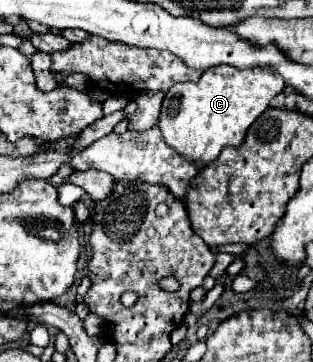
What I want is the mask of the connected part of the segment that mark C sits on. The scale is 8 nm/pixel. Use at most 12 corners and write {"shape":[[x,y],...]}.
{"shape":[[206,69],[166,93],[158,127],[208,165],[242,145],[286,83],[272,69]]}

